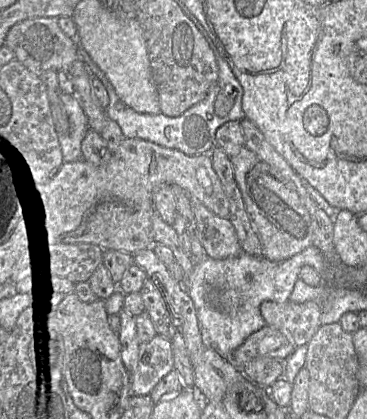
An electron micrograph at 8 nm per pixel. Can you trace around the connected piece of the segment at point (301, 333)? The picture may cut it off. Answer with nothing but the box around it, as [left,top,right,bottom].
[260,301,322,347]

